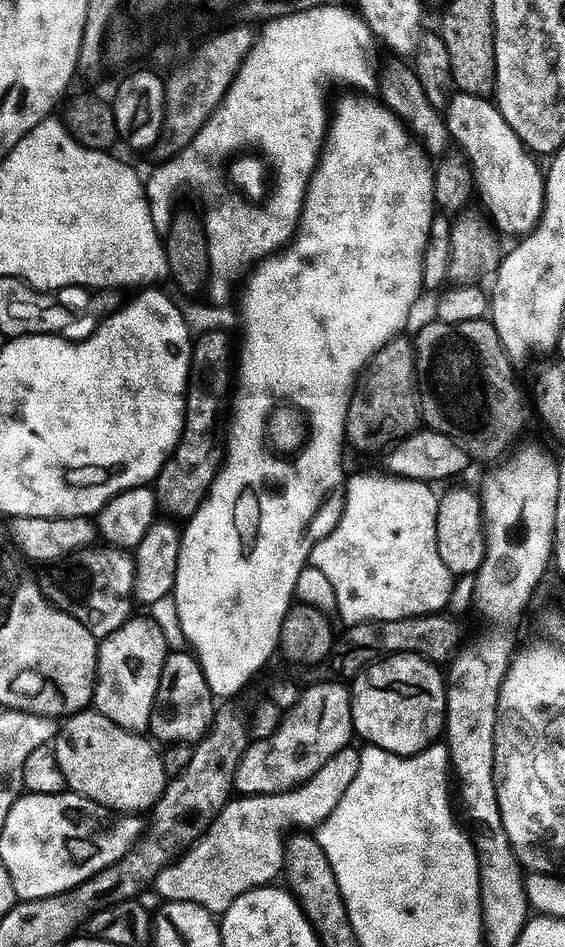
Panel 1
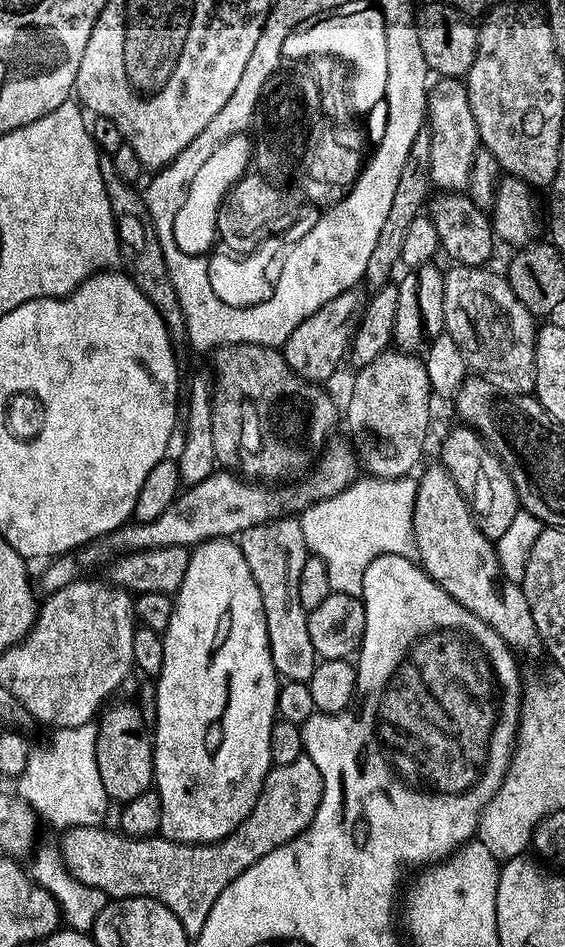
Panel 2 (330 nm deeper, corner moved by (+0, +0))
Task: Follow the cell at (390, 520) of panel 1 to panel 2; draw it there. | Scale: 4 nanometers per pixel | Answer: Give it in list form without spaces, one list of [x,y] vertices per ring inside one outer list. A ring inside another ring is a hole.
[[[411,475],[398,478],[378,478],[368,476],[358,478],[346,490],[334,494],[325,500],[319,500],[299,513],[298,519],[302,526],[303,537],[311,555],[326,562],[326,574],[330,574],[330,586],[333,592],[345,592],[347,595],[360,595],[362,578],[366,568],[374,558],[394,554],[395,556],[411,557],[416,551],[414,538],[414,502],[416,501],[417,481]]]

